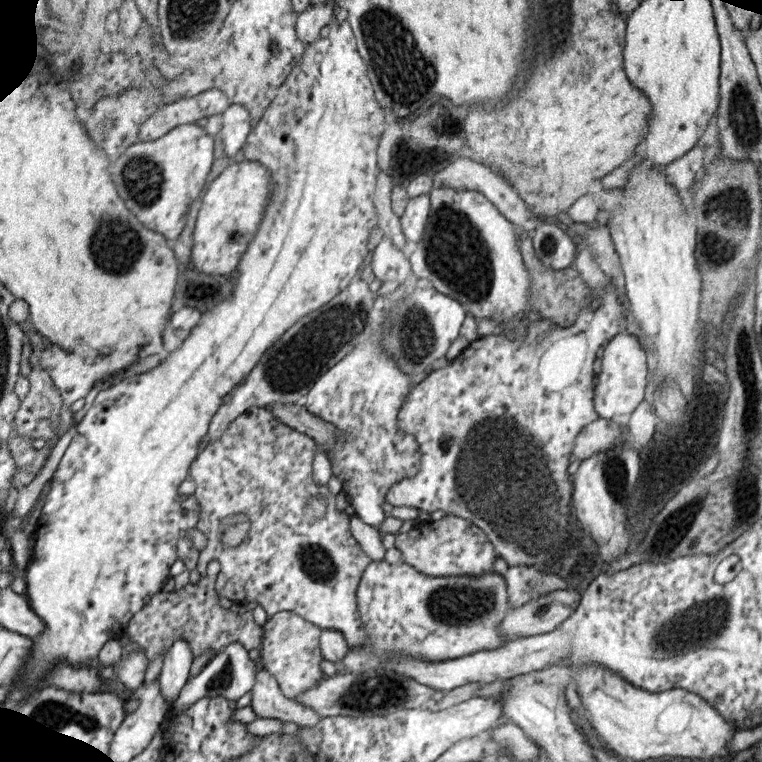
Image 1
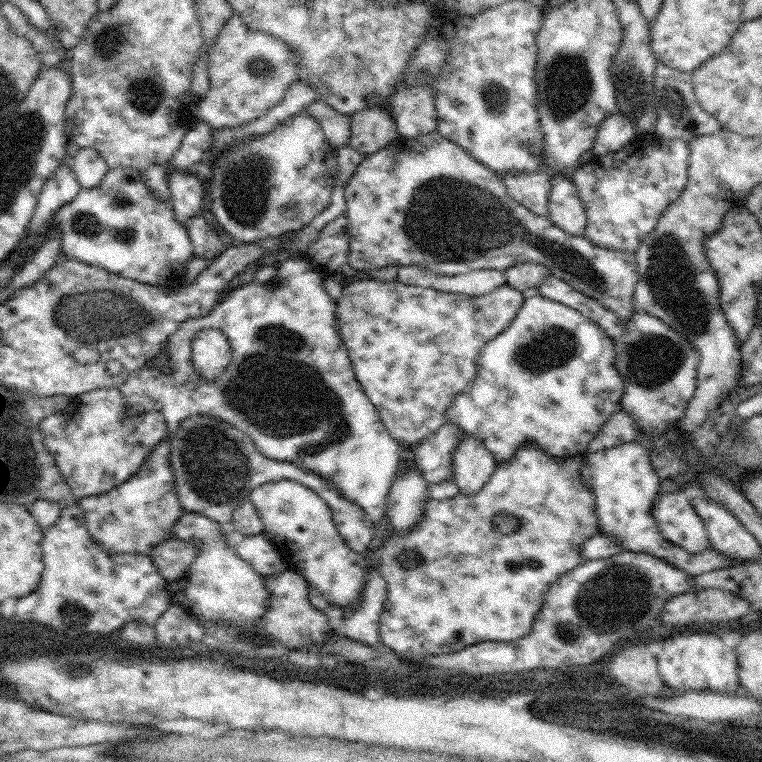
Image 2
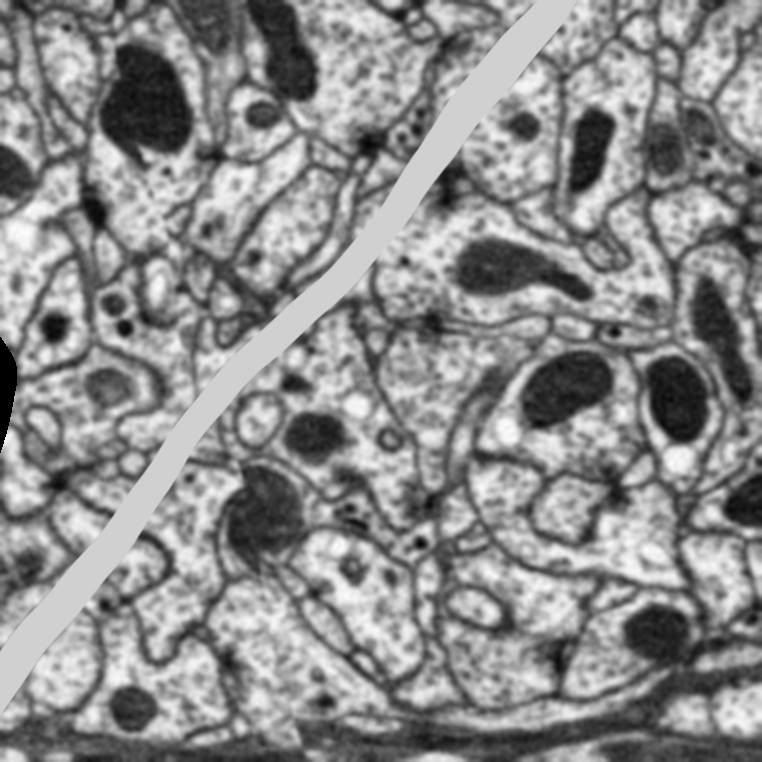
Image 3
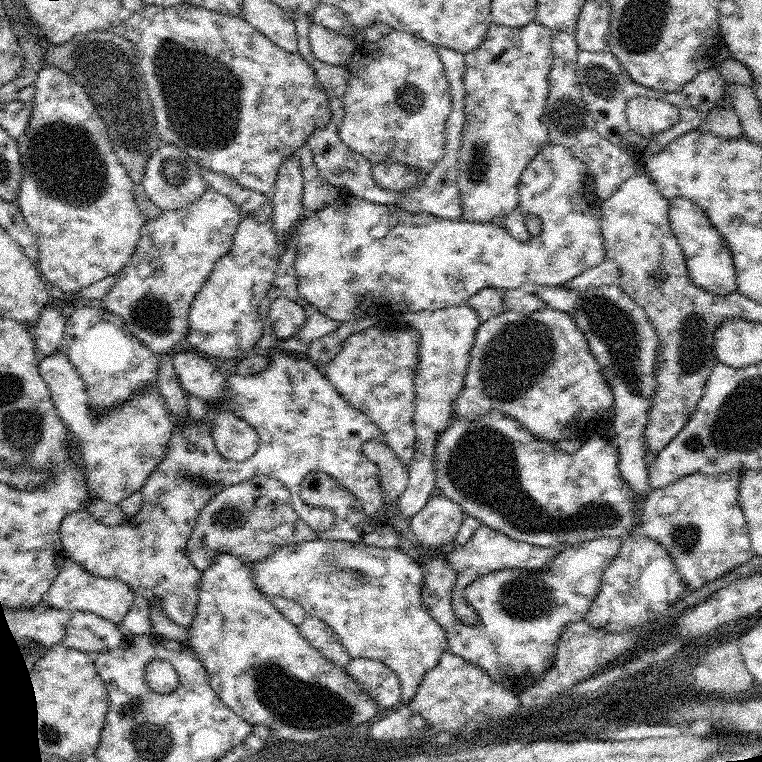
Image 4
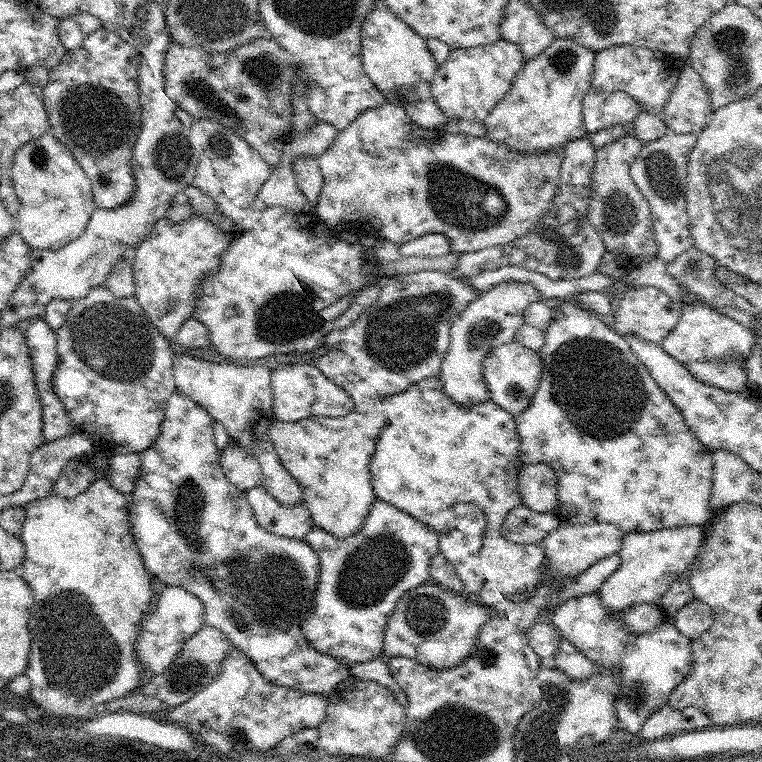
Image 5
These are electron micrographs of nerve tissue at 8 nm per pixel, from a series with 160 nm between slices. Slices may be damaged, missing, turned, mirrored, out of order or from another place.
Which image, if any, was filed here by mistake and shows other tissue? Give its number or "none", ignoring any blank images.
1

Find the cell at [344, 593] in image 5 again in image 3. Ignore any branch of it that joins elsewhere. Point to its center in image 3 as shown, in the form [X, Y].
[456, 515]

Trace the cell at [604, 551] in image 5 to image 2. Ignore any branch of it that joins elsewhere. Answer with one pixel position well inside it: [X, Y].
[676, 283]

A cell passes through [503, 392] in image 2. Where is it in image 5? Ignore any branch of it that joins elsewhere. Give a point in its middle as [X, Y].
[512, 373]

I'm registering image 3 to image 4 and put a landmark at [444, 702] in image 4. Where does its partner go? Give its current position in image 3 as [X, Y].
[424, 713]

